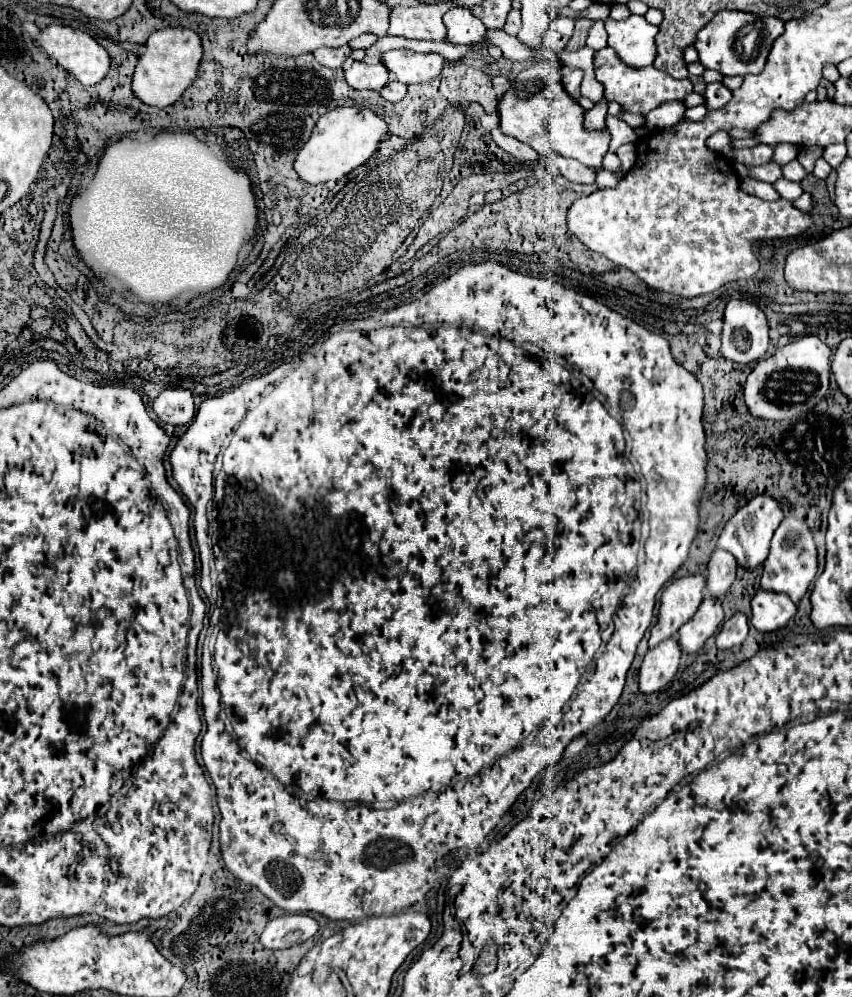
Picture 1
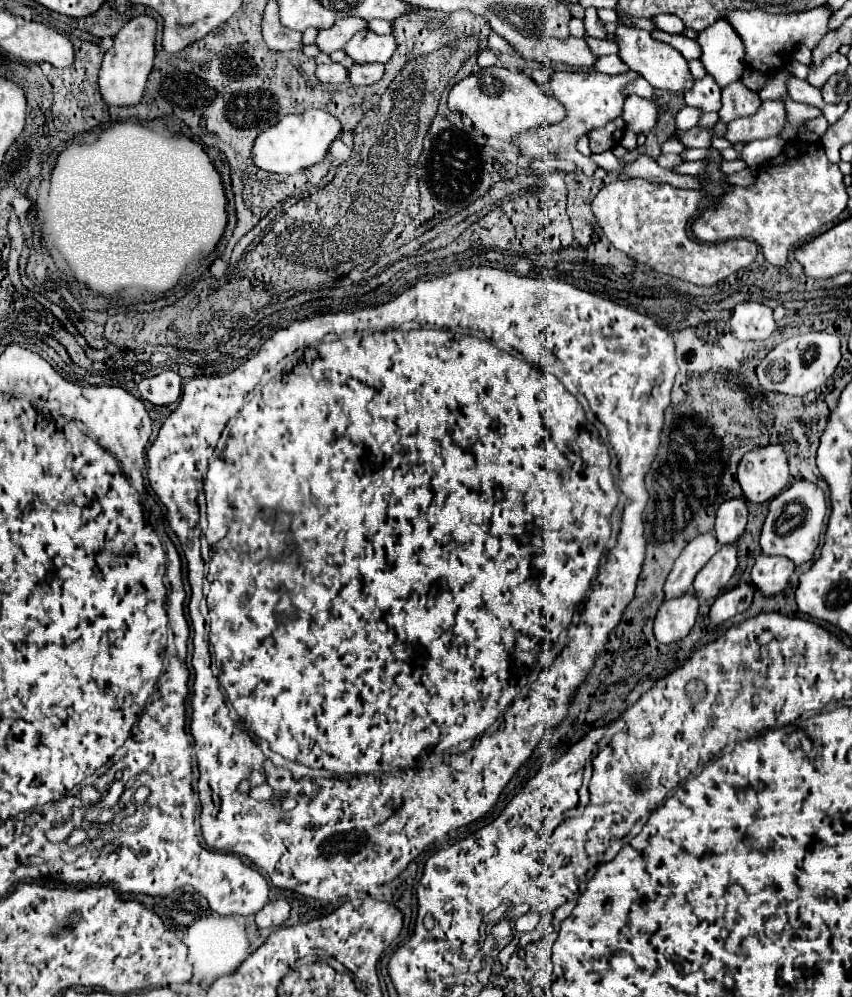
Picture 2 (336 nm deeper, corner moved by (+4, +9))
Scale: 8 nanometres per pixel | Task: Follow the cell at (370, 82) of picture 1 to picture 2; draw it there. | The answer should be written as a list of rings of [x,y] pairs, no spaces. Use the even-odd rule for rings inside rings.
[[[327,61],[327,63],[319,63],[317,65],[317,79],[321,83],[345,83],[347,81],[347,67],[343,67],[341,63],[333,63],[333,61]]]

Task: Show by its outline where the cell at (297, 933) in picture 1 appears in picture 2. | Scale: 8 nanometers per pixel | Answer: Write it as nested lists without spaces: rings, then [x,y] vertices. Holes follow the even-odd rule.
[[[269,901],[257,915],[255,915],[255,923],[259,929],[275,929],[285,925],[285,921],[291,915],[291,907],[287,901]]]

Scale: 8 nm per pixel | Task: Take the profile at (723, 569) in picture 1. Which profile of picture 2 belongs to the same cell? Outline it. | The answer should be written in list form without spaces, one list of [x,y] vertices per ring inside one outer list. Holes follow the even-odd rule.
[[[737,497],[725,501],[717,511],[715,537],[719,545],[735,545],[747,525],[747,503]]]

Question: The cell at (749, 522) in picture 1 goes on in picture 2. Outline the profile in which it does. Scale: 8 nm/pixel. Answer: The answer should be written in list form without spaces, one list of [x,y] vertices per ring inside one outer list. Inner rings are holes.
[[[767,445],[749,451],[737,471],[743,499],[753,505],[763,505],[775,499],[787,485],[789,469],[783,445]]]

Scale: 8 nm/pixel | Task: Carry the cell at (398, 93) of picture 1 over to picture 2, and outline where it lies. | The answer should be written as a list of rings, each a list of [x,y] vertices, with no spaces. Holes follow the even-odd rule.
[[[371,63],[371,65],[351,65],[349,67],[349,81],[353,85],[373,85],[383,77],[383,65]]]

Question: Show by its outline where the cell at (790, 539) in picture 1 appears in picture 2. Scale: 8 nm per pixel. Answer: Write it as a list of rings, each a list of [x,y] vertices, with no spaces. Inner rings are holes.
[[[797,481],[785,491],[781,491],[769,503],[769,515],[761,531],[761,549],[771,557],[787,557],[795,565],[803,565],[813,559],[813,553],[819,545],[819,533],[825,519],[825,495],[823,491],[807,481]]]

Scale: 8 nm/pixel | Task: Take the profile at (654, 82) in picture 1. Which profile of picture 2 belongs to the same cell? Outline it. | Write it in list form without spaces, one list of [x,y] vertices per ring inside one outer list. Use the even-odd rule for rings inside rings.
[[[559,71],[559,73],[555,73],[551,77],[549,93],[555,95],[555,99],[565,105],[567,117],[557,125],[543,125],[535,131],[523,133],[513,143],[521,149],[521,155],[531,155],[537,159],[543,159],[543,157],[569,159],[569,161],[575,161],[587,177],[593,177],[597,165],[589,157],[581,155],[577,151],[575,143],[577,143],[579,135],[591,131],[595,127],[603,127],[605,123],[609,123],[615,117],[621,117],[623,101],[625,101],[623,89],[637,79],[639,79],[639,75],[635,71],[627,71],[627,73],[619,73],[619,75],[605,75],[599,71]]]

